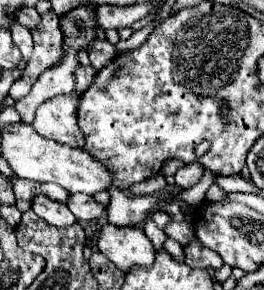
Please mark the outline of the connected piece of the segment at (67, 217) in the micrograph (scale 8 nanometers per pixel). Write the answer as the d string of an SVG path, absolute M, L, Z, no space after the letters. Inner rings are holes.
M35 195L31 209L35 211L41 219L45 219L47 223L55 225L55 227L69 227L73 225L77 219L71 215L69 207L65 203L47 199L45 195Z

